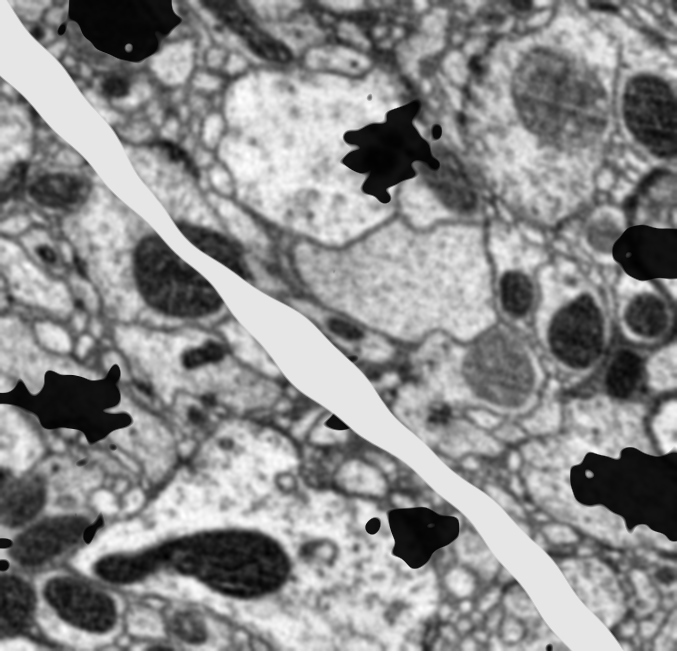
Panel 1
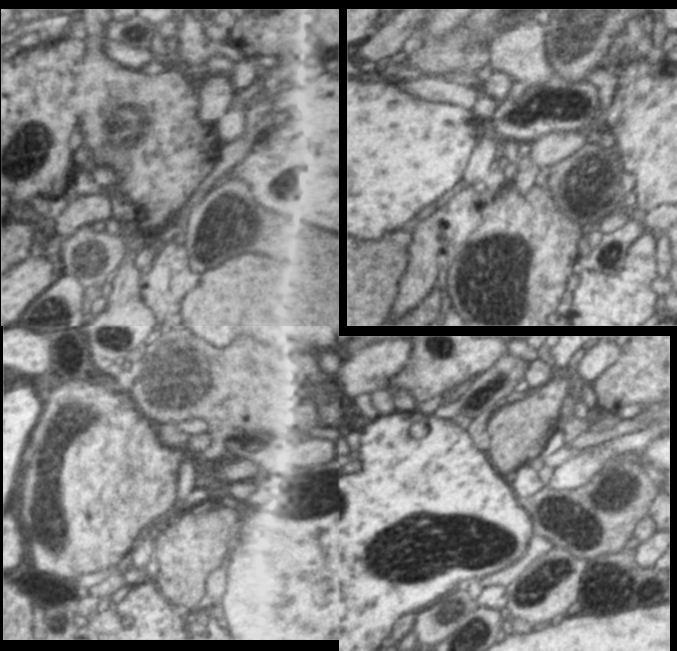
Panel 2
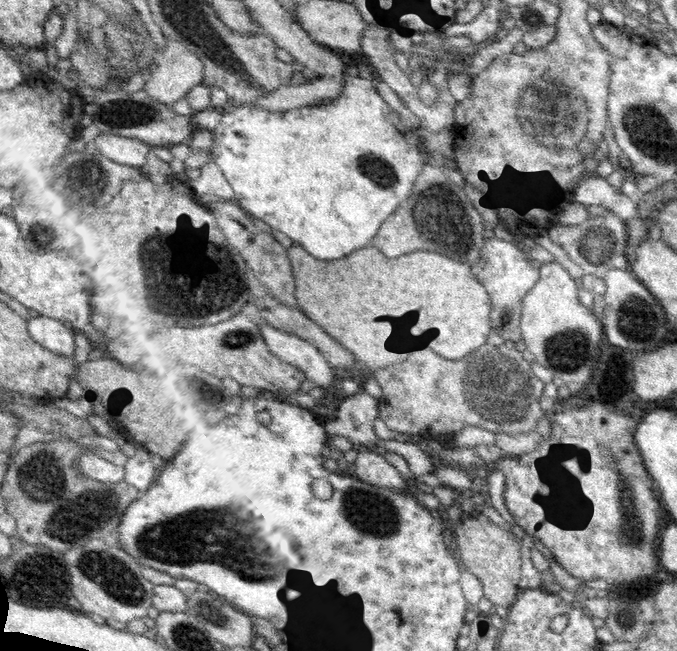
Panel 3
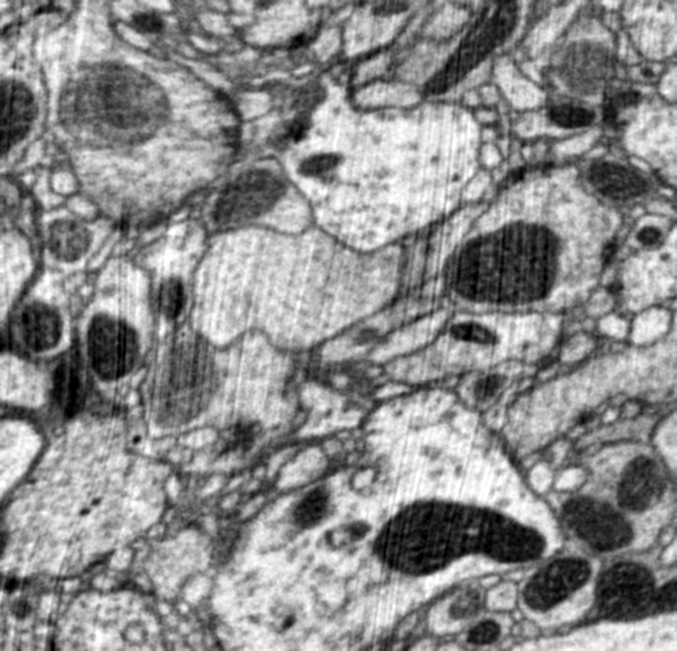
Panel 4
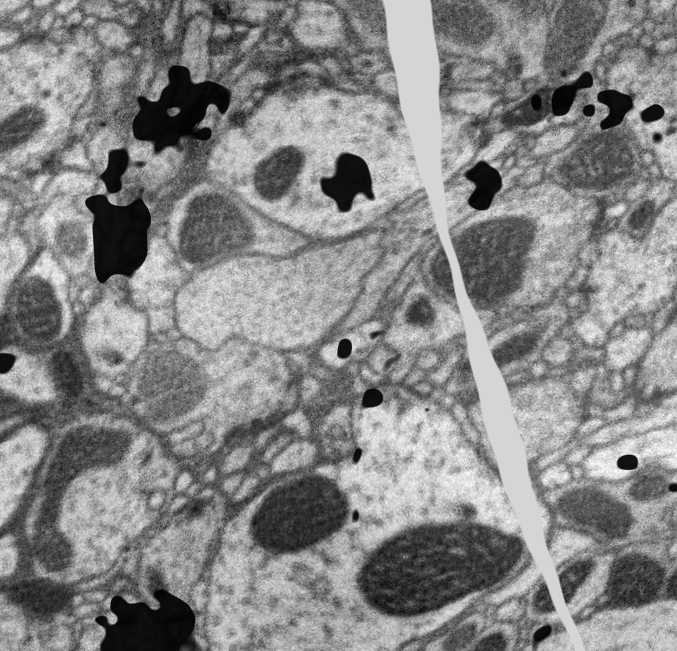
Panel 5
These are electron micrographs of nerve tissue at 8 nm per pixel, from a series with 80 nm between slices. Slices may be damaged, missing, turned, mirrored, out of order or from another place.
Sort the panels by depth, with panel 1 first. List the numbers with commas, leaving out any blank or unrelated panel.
1, 4, 3, 2, 5

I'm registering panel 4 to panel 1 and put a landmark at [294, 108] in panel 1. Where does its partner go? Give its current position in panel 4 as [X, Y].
[414, 138]

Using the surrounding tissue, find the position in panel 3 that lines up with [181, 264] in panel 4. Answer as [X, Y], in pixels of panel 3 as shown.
[495, 285]

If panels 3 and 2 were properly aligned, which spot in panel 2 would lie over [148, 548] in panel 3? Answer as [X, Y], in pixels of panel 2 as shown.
[513, 552]

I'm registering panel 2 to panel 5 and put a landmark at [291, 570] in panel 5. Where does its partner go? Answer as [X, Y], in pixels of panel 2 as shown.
[309, 541]

